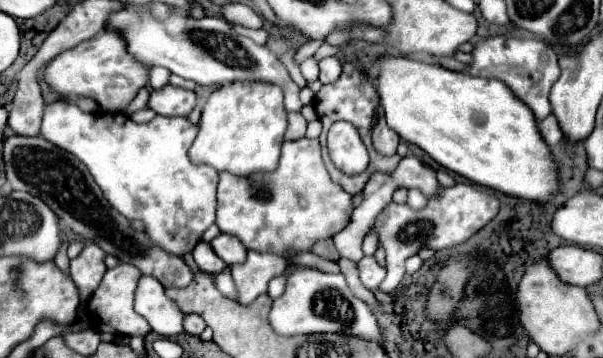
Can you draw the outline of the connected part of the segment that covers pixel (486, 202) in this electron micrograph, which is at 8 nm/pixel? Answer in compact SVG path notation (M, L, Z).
M459 182L453 188L443 188L443 196L429 200L427 208L421 212L411 210L407 204L391 202L377 218L373 228L379 234L379 244L387 252L387 282L379 284L379 292L391 294L397 290L397 284L401 282L403 262L407 260L407 256L417 254L417 250L423 246L441 250L453 244L461 244L469 240L485 224L489 224L497 216L497 212L499 212L499 200L495 200L493 194L477 190L477 186L465 182Z

